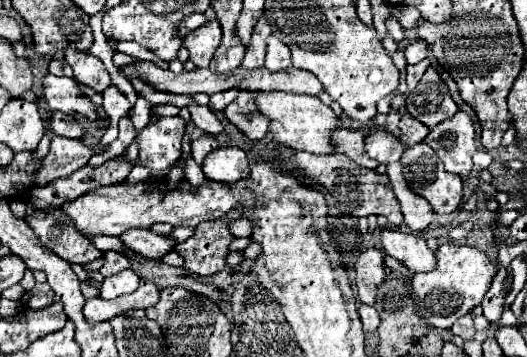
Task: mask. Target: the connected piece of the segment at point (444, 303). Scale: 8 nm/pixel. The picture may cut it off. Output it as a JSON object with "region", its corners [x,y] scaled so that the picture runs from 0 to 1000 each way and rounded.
{"region":[[[837,681],[825,703],[829,742],[822,759],[810,765],[776,765],[765,737],[753,737],[746,720],[731,720],[731,742],[757,765],[769,770],[780,793],[780,815],[787,826],[787,849],[803,882],[803,894],[818,916],[856,916],[875,882],[890,877],[901,854],[913,849],[917,826],[924,821],[932,782],[939,776],[939,742],[928,737],[920,709],[886,692],[886,686],[863,686],[863,681]]]}

